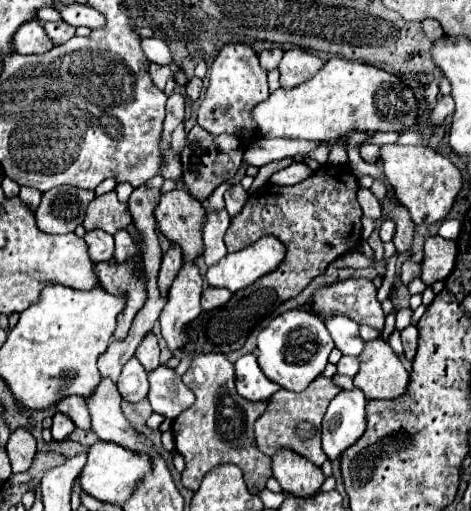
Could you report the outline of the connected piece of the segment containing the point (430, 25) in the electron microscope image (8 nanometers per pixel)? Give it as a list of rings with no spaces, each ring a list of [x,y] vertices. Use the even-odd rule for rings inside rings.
[[[425,19],[422,22],[422,29],[424,34],[432,41],[437,40],[444,34],[440,23],[435,19]]]

